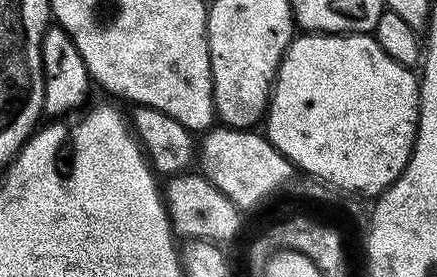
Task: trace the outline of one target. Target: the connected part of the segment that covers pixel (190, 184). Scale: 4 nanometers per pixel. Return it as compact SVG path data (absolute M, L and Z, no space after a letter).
M179 173L167 179L163 187L163 204L169 214L171 228L184 240L204 240L207 243L225 244L240 230L241 211L228 197L196 173Z

